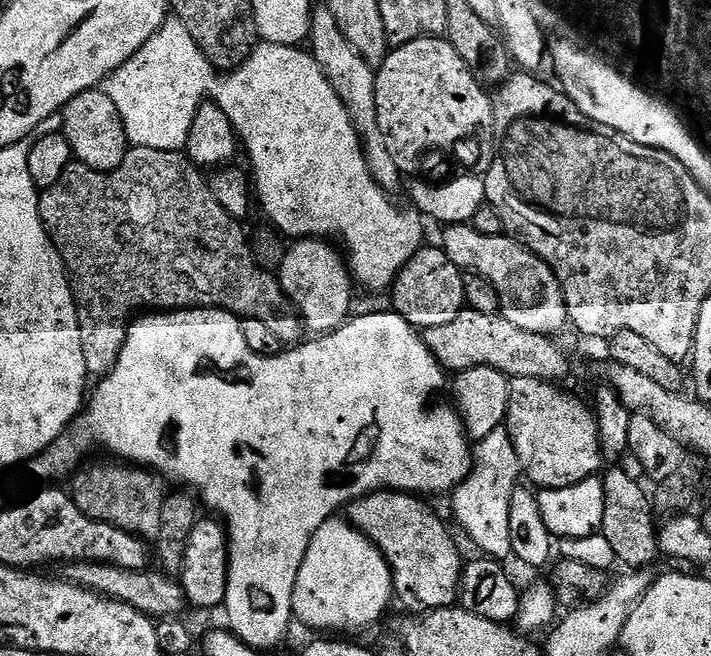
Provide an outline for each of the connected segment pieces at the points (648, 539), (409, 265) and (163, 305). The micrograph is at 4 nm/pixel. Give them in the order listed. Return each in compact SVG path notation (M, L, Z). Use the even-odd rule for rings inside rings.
M620 468L610 469L602 478L604 486L603 522L600 534L613 547L617 561L630 570L644 570L659 557L658 524L654 522L654 507L651 495L643 486L634 482L622 484L624 472Z
M422 246L406 262L406 266L396 276L396 283L390 289L391 307L406 322L410 322L417 330L443 326L445 322L454 322L458 314L463 312L464 303L464 272L447 257L443 248Z
M129 147L122 166L113 172L99 172L79 162L73 162L62 170L62 178L54 182L54 186L40 192L40 217L48 236L54 242L58 254L68 272L68 280L72 284L72 297L76 303L78 326L82 334L82 355L86 357L86 370L89 377L103 378L114 370L118 362L118 354L122 354L122 346L128 337L128 325L141 310L183 310L186 308L220 308L231 312L237 318L258 318L286 346L292 346L305 335L303 320L292 306L292 301L282 290L279 279L269 269L260 265L251 252L249 237L244 236L241 221L230 218L226 210L222 210L218 198L210 190L205 173L190 161L183 151L167 152L166 150L150 150L148 148Z

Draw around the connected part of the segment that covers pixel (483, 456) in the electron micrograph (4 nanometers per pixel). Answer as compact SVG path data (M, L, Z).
M501 426L494 430L494 434L486 434L486 438L478 441L472 454L472 463L468 477L456 485L451 497L456 520L464 527L465 534L484 551L481 553L485 557L495 558L501 562L507 561L512 556L510 498L518 487L515 446L511 442L507 427Z

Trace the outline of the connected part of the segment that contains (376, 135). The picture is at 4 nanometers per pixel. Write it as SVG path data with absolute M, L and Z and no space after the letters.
M327 6L317 7L312 13L310 51L312 57L322 66L328 81L334 86L338 98L342 98L342 106L346 106L350 114L350 122L355 126L356 133L360 135L360 143L364 146L364 157L370 166L370 174L385 192L395 193L395 188L402 180L402 174L394 158L390 158L390 150L386 150L386 138L382 138L382 126L378 126L376 68L364 60L362 54L354 46L350 46L350 42L346 42L346 34L338 30L334 14L330 14Z

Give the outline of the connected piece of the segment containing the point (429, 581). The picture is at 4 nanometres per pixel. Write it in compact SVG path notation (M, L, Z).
M381 490L372 492L360 500L354 501L346 509L346 519L386 558L392 571L392 590L395 599L412 614L433 612L439 608L451 608L457 603L460 594L460 573L463 572L465 561L460 560L460 548L452 537L444 520L431 508L427 499L411 492L394 492Z

